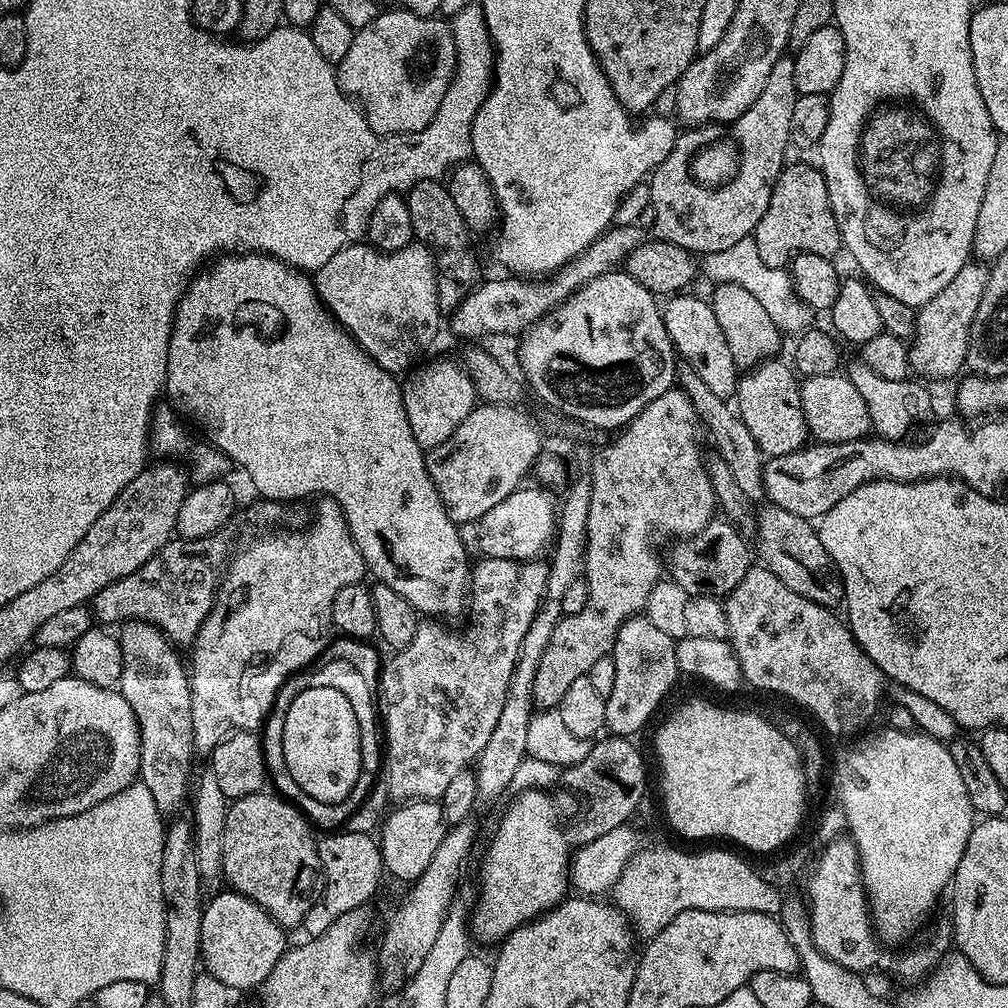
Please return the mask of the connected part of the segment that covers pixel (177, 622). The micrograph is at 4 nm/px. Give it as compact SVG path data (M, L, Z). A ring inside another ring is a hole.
M224 534L193 540L173 538L150 562L134 570L134 574L98 590L90 602L91 615L104 626L144 621L160 629L173 645L191 645L210 614L229 560L228 540Z

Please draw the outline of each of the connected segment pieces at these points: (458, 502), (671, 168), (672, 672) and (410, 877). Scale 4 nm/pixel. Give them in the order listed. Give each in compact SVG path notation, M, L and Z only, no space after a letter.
M477 403L446 442L427 449L430 478L448 508L448 517L458 526L479 522L486 510L521 487L524 475L533 471L542 455L539 426L530 413L516 407L515 403Z
M785 54L770 70L770 78L766 78L766 90L737 120L733 120L728 132L730 133L730 148L734 150L734 184L724 190L702 190L688 182L686 174L686 160L694 146L714 136L714 124L707 126L694 126L694 134L687 130L681 131L676 138L674 150L660 163L650 176L650 204L656 208L656 221L652 228L655 239L665 240L674 246L682 246L693 254L707 254L710 252L721 252L730 250L738 242L749 239L755 233L762 214L766 214L766 206L770 206L770 194L774 190L777 178L784 169L786 157L784 151L790 148L790 117L794 111L794 102L797 98L796 83L794 82L794 59L791 55Z
M643 615L633 616L618 630L610 655L614 658L617 677L610 695L605 697L606 728L611 735L632 738L647 726L664 695L675 686L676 676L681 675L676 661L676 641Z
M410 800L396 806L384 820L384 829L378 835L384 870L396 880L415 882L434 859L446 831L444 815L439 803L434 800Z

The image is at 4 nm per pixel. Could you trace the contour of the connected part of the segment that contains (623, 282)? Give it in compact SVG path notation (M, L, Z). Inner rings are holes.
M617 270L607 272L598 278L594 278L590 282L586 282L584 288L579 288L572 296L569 296L563 304L559 304L557 308L552 309L547 316L541 317L531 328L527 329L519 337L520 340L520 368L524 371L524 376L528 379L530 387L536 391L536 396L544 404L549 404L552 408L560 408L560 416L569 420L579 422L581 425L593 424L596 428L612 428L611 430L619 430L633 420L642 409L650 402L654 402L654 398L658 398L658 394L662 394L667 388L673 387L677 383L676 380L676 364L678 365L678 357L676 350L672 346L672 340L668 337L668 331L664 325L664 317L661 309L656 308L658 303L657 297L653 293L645 290L637 280L631 276L627 270Z

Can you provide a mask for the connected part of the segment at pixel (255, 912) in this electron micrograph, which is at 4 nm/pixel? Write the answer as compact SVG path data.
M220 890L211 897L212 901L204 904L204 913L202 914L202 938L200 939L200 959L203 967L218 982L226 982L226 986L233 990L239 988L259 989L264 983L264 979L278 966L278 958L286 951L284 944L285 929L281 928L262 906L258 906L250 898L246 898L241 892L231 890Z

